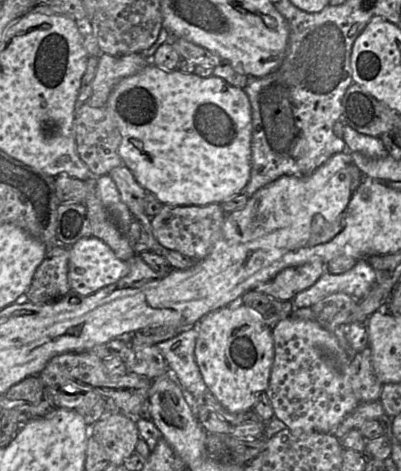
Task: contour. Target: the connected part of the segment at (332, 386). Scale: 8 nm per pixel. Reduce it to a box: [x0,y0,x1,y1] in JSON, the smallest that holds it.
[267,317,359,433]

